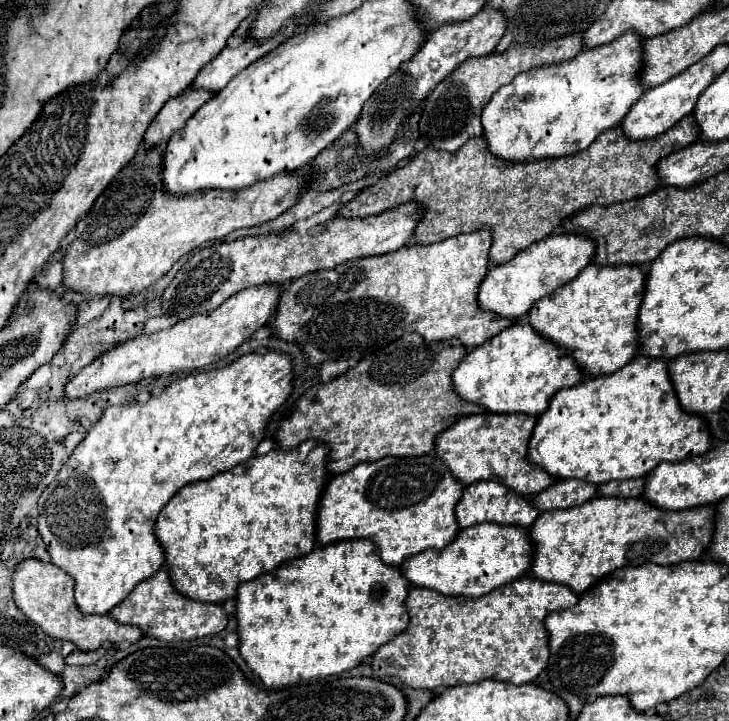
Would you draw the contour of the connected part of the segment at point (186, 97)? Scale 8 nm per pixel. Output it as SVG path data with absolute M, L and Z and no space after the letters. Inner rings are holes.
M192 89L192 93L182 93L170 99L160 113L154 117L152 125L146 131L146 145L152 147L162 139L170 139L172 133L182 129L186 121L212 97L214 93L204 93L204 89Z

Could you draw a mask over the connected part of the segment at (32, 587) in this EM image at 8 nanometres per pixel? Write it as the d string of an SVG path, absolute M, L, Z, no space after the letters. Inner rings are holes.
M26 559L22 561L12 577L14 585L14 599L16 605L24 611L28 619L38 623L42 631L54 639L66 639L76 643L82 651L94 651L102 647L104 643L138 643L144 633L132 625L120 625L118 621L112 621L110 615L86 615L80 613L76 601L74 601L74 581L64 573L60 567L52 563L44 563L40 559Z

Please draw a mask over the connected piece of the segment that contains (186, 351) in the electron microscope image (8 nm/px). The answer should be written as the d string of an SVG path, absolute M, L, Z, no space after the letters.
M254 285L240 293L234 293L212 313L188 317L184 321L178 321L170 329L162 329L152 335L140 335L136 339L130 339L114 347L112 351L104 353L88 367L84 367L78 375L74 375L66 385L66 397L80 399L88 393L102 391L108 387L138 383L142 379L148 379L150 375L170 375L178 371L202 369L230 355L238 345L250 339L254 331L264 327L276 313L280 293L282 293L282 285Z

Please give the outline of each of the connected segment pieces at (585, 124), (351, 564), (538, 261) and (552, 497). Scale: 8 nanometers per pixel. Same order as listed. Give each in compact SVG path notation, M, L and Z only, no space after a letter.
M624 33L624 37L612 41L612 45L600 45L600 49L584 49L580 51L574 59L568 59L568 61L562 61L562 63L556 63L556 65L542 65L542 67L536 67L532 71L526 71L522 75L516 75L516 79L508 85L504 85L502 89L498 89L492 99L488 101L488 105L484 107L482 111L482 125L484 125L484 137L488 141L488 149L492 155L500 157L500 159L506 159L506 161L534 161L534 159L544 159L544 157L564 157L564 155L572 155L572 153L578 153L582 151L584 147L588 147L600 133L604 133L606 129L612 129L616 127L624 115L630 111L630 107L640 99L640 95L644 95L646 89L640 89L640 37L636 37L636 33Z
M368 539L336 541L316 547L312 553L286 561L278 569L246 581L238 587L236 619L240 635L240 653L248 667L260 675L270 689L280 689L304 679L320 679L340 675L354 669L366 657L372 657L378 647L392 641L408 627L406 597L410 581L398 567L384 565L380 551Z
M580 233L548 235L546 239L532 243L504 265L494 265L478 291L478 303L484 311L494 311L502 317L524 317L536 301L554 293L564 283L572 281L586 265L592 263L596 253L596 241Z
M562 479L550 485L546 491L538 493L534 497L534 505L540 511L552 511L552 509L568 509L586 503L598 495L598 485L592 485L588 481L580 479Z

